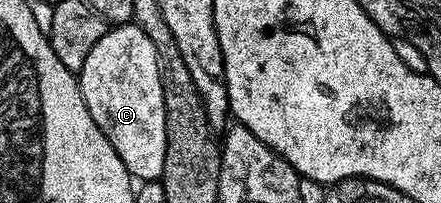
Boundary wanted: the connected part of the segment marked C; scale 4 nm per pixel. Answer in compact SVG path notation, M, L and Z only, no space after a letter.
M133 22L108 27L101 42L89 50L89 58L85 58L85 66L81 66L77 79L93 122L109 138L109 146L117 150L117 158L125 162L125 170L136 181L158 181L165 170L165 94L161 90L161 74L157 74L157 50L145 30Z

